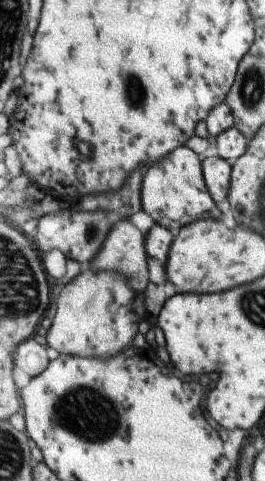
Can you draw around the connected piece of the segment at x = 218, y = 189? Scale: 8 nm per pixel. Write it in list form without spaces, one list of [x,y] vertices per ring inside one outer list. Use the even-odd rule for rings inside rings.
[[[220,156],[205,158],[203,172],[212,197],[218,203],[224,199],[228,200],[233,175],[233,167],[230,162]]]

